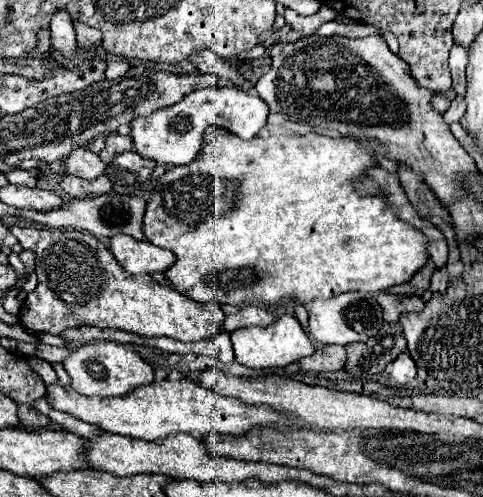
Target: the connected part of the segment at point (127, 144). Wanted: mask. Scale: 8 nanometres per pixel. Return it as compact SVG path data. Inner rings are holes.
M113 134L113 136L107 136L105 140L105 148L99 152L99 158L109 164L113 160L115 154L121 154L125 150L133 150L133 142L131 142L131 136L123 136L123 134Z

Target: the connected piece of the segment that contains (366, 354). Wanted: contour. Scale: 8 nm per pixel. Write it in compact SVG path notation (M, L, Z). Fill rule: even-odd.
M399 324L383 326L373 340L365 344L349 344L347 346L347 366L345 370L351 372L355 378L369 380L371 376L385 370L389 362L393 362L403 350L407 348L405 338L401 336Z

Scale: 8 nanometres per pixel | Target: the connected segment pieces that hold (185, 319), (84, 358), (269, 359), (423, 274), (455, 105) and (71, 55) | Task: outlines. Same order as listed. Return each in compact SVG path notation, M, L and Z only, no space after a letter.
M11 226L13 236L37 254L37 288L27 294L19 312L19 324L33 334L59 334L73 326L97 326L125 330L145 338L167 336L179 342L197 342L213 336L225 322L215 304L199 304L171 286L157 284L149 274L125 272L113 254L89 232L81 230L37 230Z
M89 342L89 344L83 344L83 346L75 348L61 364L71 378L71 388L75 392L83 394L83 396L123 396L123 394L131 392L133 388L137 388L141 384L151 384L153 382L153 368L137 352L125 348L123 344L117 344L117 342Z
M283 316L267 328L259 328L259 326L239 328L239 330L231 332L231 342L233 342L235 360L249 368L283 368L283 366L287 366L299 358L311 356L315 352L309 336L303 332L301 324L293 316Z
M429 258L425 262L425 266L409 282L405 282L401 286L393 286L393 288L389 288L389 292L393 292L393 294L407 294L407 296L413 296L413 294L415 296L423 296L423 292L429 288L429 280L431 280L433 270L435 270L435 264Z
M455 96L455 100L451 102L451 106L449 106L449 110L445 112L443 118L445 118L447 124L451 124L451 122L461 120L463 114L465 114L465 98L463 96Z
M57 10L51 14L51 40L53 40L53 48L63 54L69 60L75 60L75 48L77 48L77 40L75 40L75 30L71 24L71 16L65 10Z

